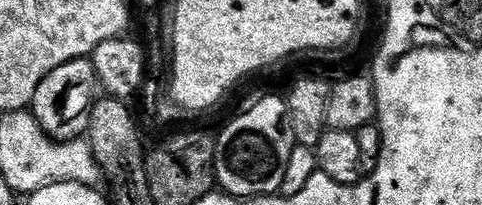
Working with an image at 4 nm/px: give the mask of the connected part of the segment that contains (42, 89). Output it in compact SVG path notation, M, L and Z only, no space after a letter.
M91 59L71 60L58 70L50 70L32 99L31 113L47 136L54 140L79 140L88 131L92 106L98 99L96 71Z

